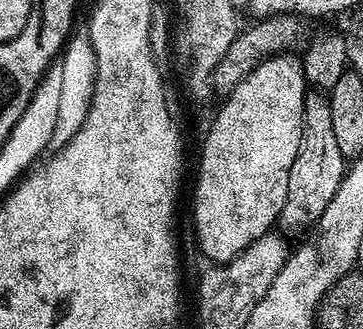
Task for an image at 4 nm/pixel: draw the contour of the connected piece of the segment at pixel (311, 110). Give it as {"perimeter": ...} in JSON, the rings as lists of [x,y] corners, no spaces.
{"perimeter":[[[311,89],[303,96],[303,136],[297,157],[289,168],[289,189],[285,189],[285,205],[278,222],[287,227],[310,228],[325,213],[325,205],[333,201],[333,193],[341,185],[345,160],[333,134],[331,100],[322,90]]]}

